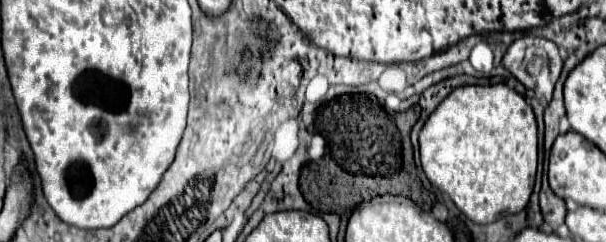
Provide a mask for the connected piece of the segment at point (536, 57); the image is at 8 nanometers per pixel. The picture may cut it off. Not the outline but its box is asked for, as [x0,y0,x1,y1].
[503,36,563,100]

